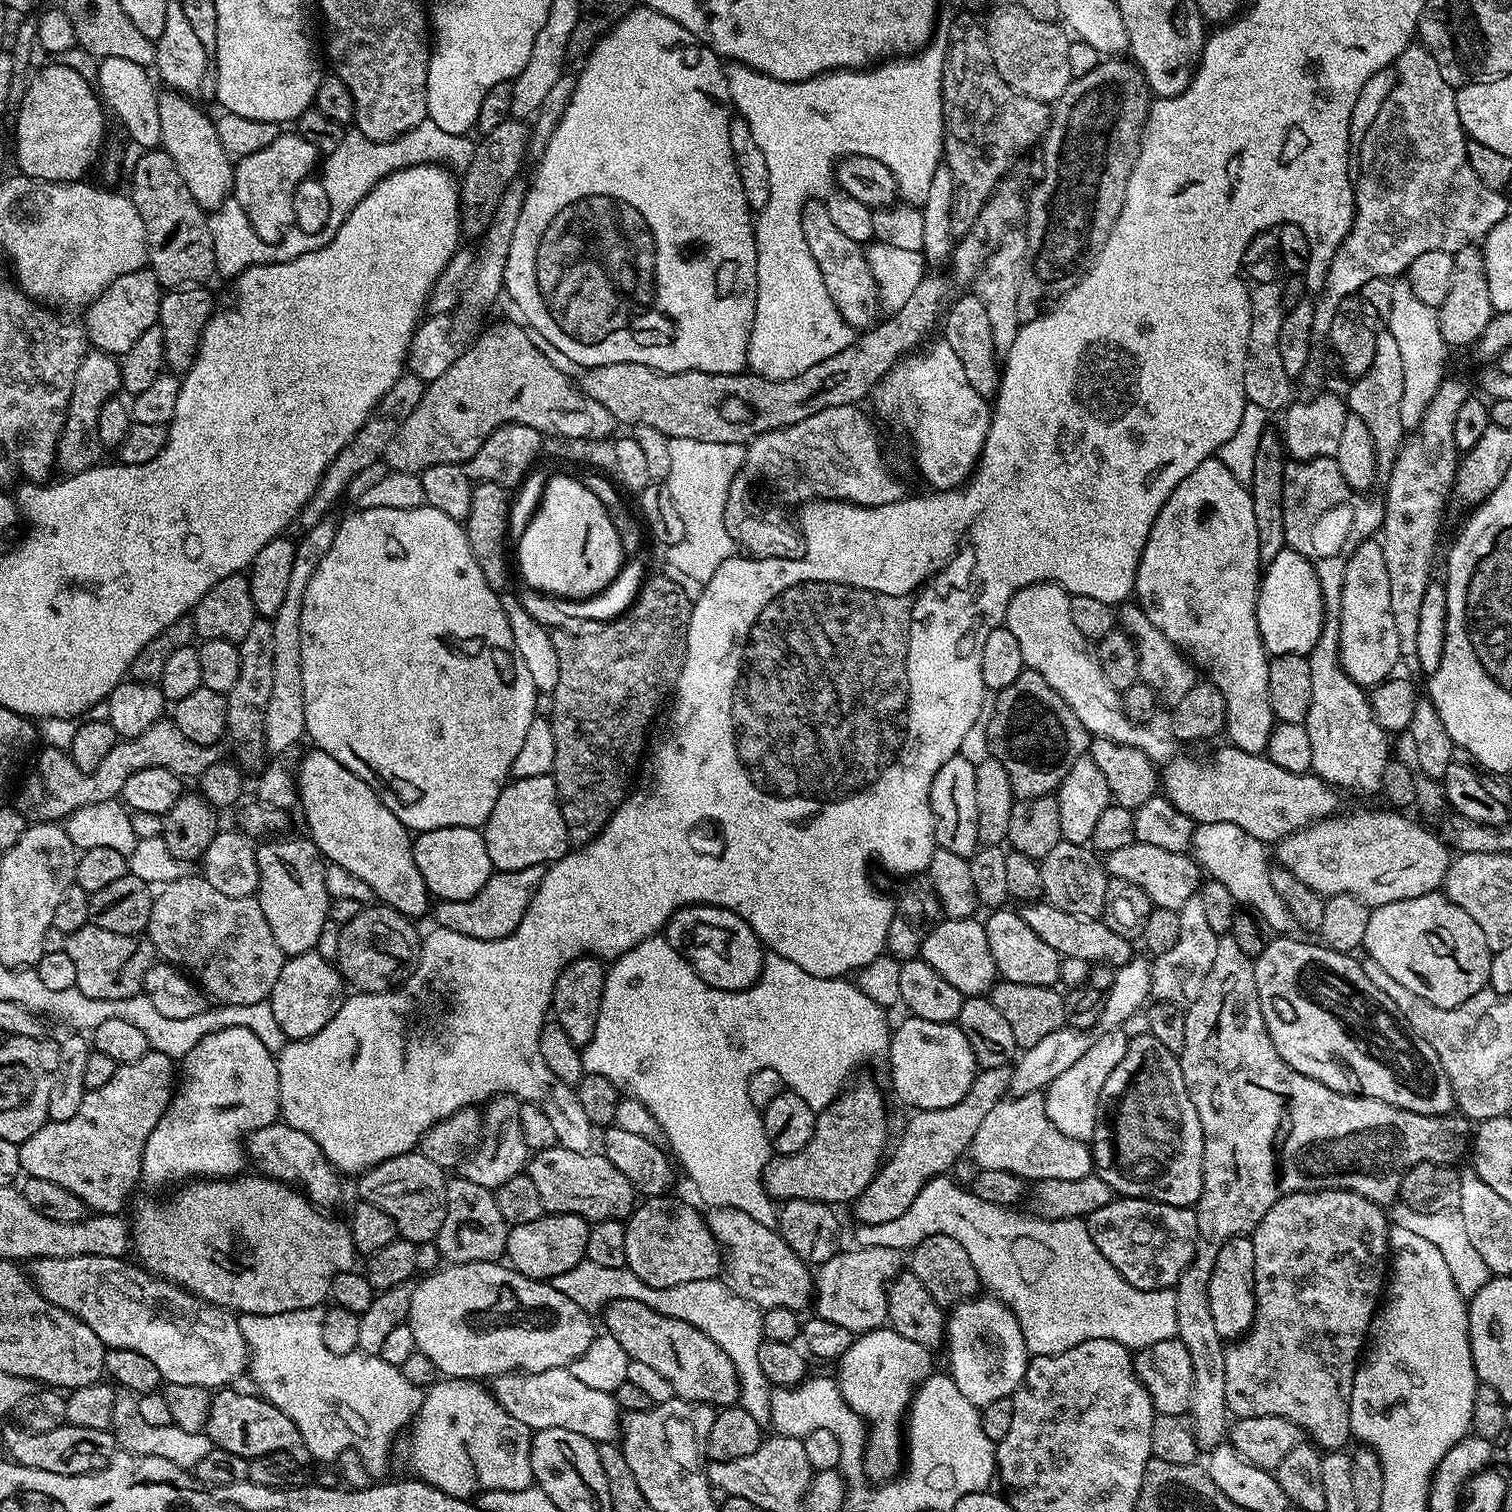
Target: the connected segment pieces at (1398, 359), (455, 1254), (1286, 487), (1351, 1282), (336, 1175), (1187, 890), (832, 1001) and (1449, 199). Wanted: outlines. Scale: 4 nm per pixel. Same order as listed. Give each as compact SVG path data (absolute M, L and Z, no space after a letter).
M1387 330L1376 332L1374 362L1370 362L1370 370L1366 370L1366 374L1355 377L1351 384L1352 389L1346 395L1351 415L1366 422L1370 438L1374 438L1376 467L1381 473L1387 474L1392 471L1392 463L1406 439L1406 430L1402 426L1402 354L1394 334Z
M459 1176L447 1184L446 1218L435 1239L441 1259L448 1264L473 1264L476 1261L499 1261L506 1251L510 1229L497 1206L495 1193Z
M1323 456L1317 460L1285 463L1282 486L1282 522L1286 522L1284 542L1287 547L1305 556L1314 566L1327 612L1322 634L1307 655L1310 662L1310 710L1306 714L1303 726L1310 734L1311 775L1345 793L1348 791L1376 794L1380 791L1382 773L1386 771L1390 759L1390 736L1372 713L1369 693L1361 685L1355 684L1350 674L1346 674L1346 670L1340 667L1340 599L1348 559L1359 544L1373 539L1381 531L1384 523L1383 499L1371 500L1370 497L1371 495L1356 492L1349 486L1346 478L1342 478L1342 470L1338 470L1333 457Z
M1318 1190L1317 1192L1292 1192L1289 1196L1281 1196L1270 1210L1266 1210L1266 1218L1258 1222L1258 1226L1250 1233L1254 1246L1254 1294L1256 1295L1256 1313L1254 1322L1245 1336L1229 1343L1224 1349L1226 1358L1226 1402L1228 1411L1233 1417L1273 1416L1286 1418L1298 1426L1301 1433L1317 1449L1340 1450L1347 1440L1353 1439L1350 1430L1350 1394L1354 1386L1356 1366L1366 1347L1368 1328L1372 1318L1378 1311L1382 1293L1386 1288L1386 1265L1390 1260L1388 1251L1389 1217L1381 1205L1370 1202L1370 1198L1362 1198L1362 1194L1354 1194L1346 1190Z
M277 1122L262 1130L254 1130L246 1137L246 1156L249 1161L256 1160L260 1167L257 1169L263 1175L298 1186L309 1202L321 1210L332 1210L340 1200L341 1173L333 1168L314 1138L302 1130L294 1130L294 1126Z
M1140 843L1107 853L1106 871L1111 878L1126 878L1126 882L1134 882L1134 886L1146 890L1157 908L1179 910L1191 896L1197 895L1202 883L1202 869L1191 855L1171 853L1161 847Z
M660 934L651 936L648 940L643 940L638 942L638 946L634 946L630 950L626 950L626 954L616 957L615 960L611 961L610 967L607 969L607 976L605 978L605 988L602 994L601 1008L598 1010L598 1026L594 1026L594 1038L590 1038L590 1042L586 1047L582 1049L583 1055L583 1071L587 1074L602 1074L602 1078L610 1078L610 1082L614 1082L614 1086L620 1089L621 1093L627 1094L631 1099L642 1102L642 1106L646 1106L646 1110L650 1110L650 1114L656 1120L657 1129L668 1139L667 1147L670 1149L672 1147L671 1155L680 1162L679 1167L682 1169L684 1167L684 1172L686 1175L692 1179L692 1184L696 1187L696 1192L705 1200L705 1205L714 1208L733 1208L734 1210L742 1210L746 1214L750 1214L750 1218L754 1218L754 1222L762 1222L762 1226L767 1228L776 1228L778 1224L778 1204L777 1201L771 1199L768 1192L764 1189L764 1167L768 1165L770 1157L773 1155L772 1147L768 1145L768 1139L766 1138L766 1130L764 1129L764 1118L761 1109L755 1108L750 1102L750 1097L747 1093L747 1082L750 1080L751 1075L759 1068L770 1067L772 1070L778 1070L784 1079L785 1089L794 1094L798 1094L806 1102L806 1106L810 1106L815 1112L821 1112L826 1106L830 1106L835 1102L837 1096L841 1092L845 1091L848 1079L852 1076L852 1071L855 1070L859 1064L864 1064L867 1060L872 1060L875 1056L883 1057L888 1050L888 1041L890 1039L890 1024L888 1028L888 1020L884 1017L886 1014L885 1009L874 1001L873 998L868 997L862 992L856 982L853 982L848 978L837 978L834 980L827 980L826 978L818 978L814 974L806 974L806 970L802 970L802 966L794 966L794 962L790 962L790 958L782 958L775 954L768 954L764 957L764 969L762 974L758 979L756 979L755 984L750 985L748 989L744 992L727 992L726 990L718 990L714 986L710 986L706 982L702 982L702 978L694 970L694 966L685 956L678 950L674 950L674 946L670 946L670 942Z
M1419 43L1409 44L1408 49L1396 59L1396 84L1381 103L1377 117L1366 130L1358 153L1360 176L1355 177L1356 217L1350 234L1338 246L1330 262L1330 270L1319 285L1320 297L1315 297L1313 337L1327 337L1330 322L1334 322L1334 310L1347 296L1356 296L1370 278L1399 277L1407 273L1410 262L1430 250L1454 253L1462 246L1483 241L1492 227L1497 226L1510 212L1507 195L1482 186L1478 174L1474 174L1468 161L1469 137L1458 118L1457 89L1451 88L1438 70L1438 62L1428 49Z

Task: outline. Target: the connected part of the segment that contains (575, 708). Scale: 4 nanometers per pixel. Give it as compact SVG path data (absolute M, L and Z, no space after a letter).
M649 575L631 608L615 620L593 627L593 632L552 632L554 650L558 650L558 686L551 692L554 698L550 717L554 730L554 766L550 775L556 780L562 818L573 845L583 846L595 840L628 795L628 783L644 752L648 727L660 703L673 695L682 674L694 600L691 595L688 597L684 584L675 575L669 575Z

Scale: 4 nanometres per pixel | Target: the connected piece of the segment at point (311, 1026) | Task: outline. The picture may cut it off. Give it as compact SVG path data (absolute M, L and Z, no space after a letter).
M313 950L285 959L282 974L278 974L278 982L274 982L274 990L268 995L266 1008L272 1011L272 1020L281 1037L305 1040L318 1034L318 1030L338 1014L346 999L344 988L346 981L339 967Z

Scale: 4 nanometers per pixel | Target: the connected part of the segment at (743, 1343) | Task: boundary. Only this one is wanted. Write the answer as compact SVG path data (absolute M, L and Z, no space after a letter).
M583 1259L573 1269L552 1278L550 1283L554 1286L554 1290L566 1294L566 1298L570 1298L570 1302L574 1302L579 1308L585 1310L593 1310L592 1308L600 1310L603 1309L605 1304L615 1300L637 1300L654 1310L658 1310L658 1314L666 1314L670 1318L678 1318L682 1322L690 1322L690 1326L694 1326L702 1334L714 1338L714 1342L718 1342L718 1346L722 1346L722 1350L726 1350L726 1354L734 1362L734 1368L740 1379L739 1407L744 1408L746 1414L753 1416L754 1422L758 1422L761 1426L769 1423L771 1418L771 1396L774 1388L773 1385L768 1383L766 1374L762 1374L762 1365L758 1362L758 1346L765 1340L764 1331L762 1330L764 1313L756 1304L751 1304L746 1298L734 1294L728 1289L728 1285L723 1279L686 1282L669 1288L651 1288L646 1286L646 1282L639 1280L626 1266L614 1269L613 1267L598 1266L595 1262Z

